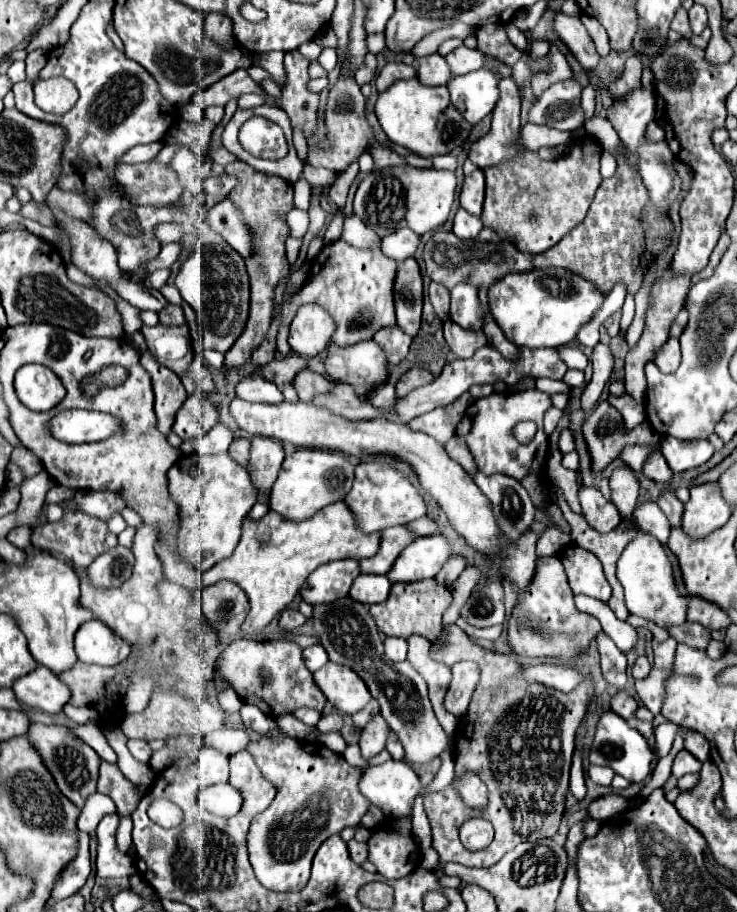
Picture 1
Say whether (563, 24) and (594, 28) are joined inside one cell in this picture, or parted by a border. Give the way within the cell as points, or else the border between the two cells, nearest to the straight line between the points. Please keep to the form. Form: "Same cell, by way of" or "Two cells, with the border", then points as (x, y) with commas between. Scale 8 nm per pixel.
Two cells, with the border (580, 17), (583, 26), (585, 26), (587, 32), (589, 32), (589, 34), (591, 35), (591, 38), (595, 43), (597, 52), (601, 55), (602, 59)

